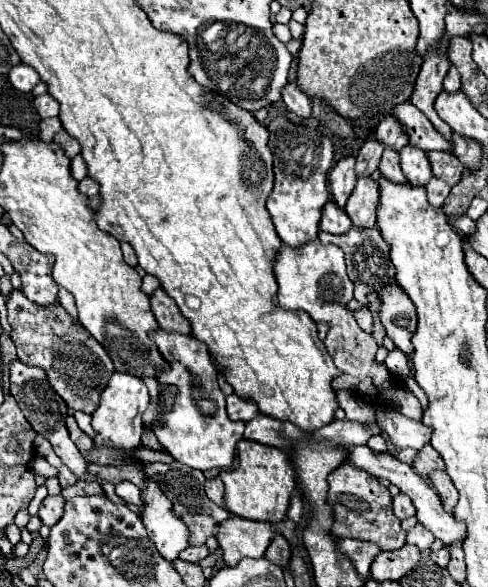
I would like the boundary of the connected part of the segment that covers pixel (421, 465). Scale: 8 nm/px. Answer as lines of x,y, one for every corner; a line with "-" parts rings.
426,445
426,449
422,449
422,451
418,453
418,457
416,457
416,461
414,461
412,467
414,467
416,473
422,475
424,479
426,479
430,473
434,473
434,471
446,471
446,465
444,465
442,457
440,457
430,445

